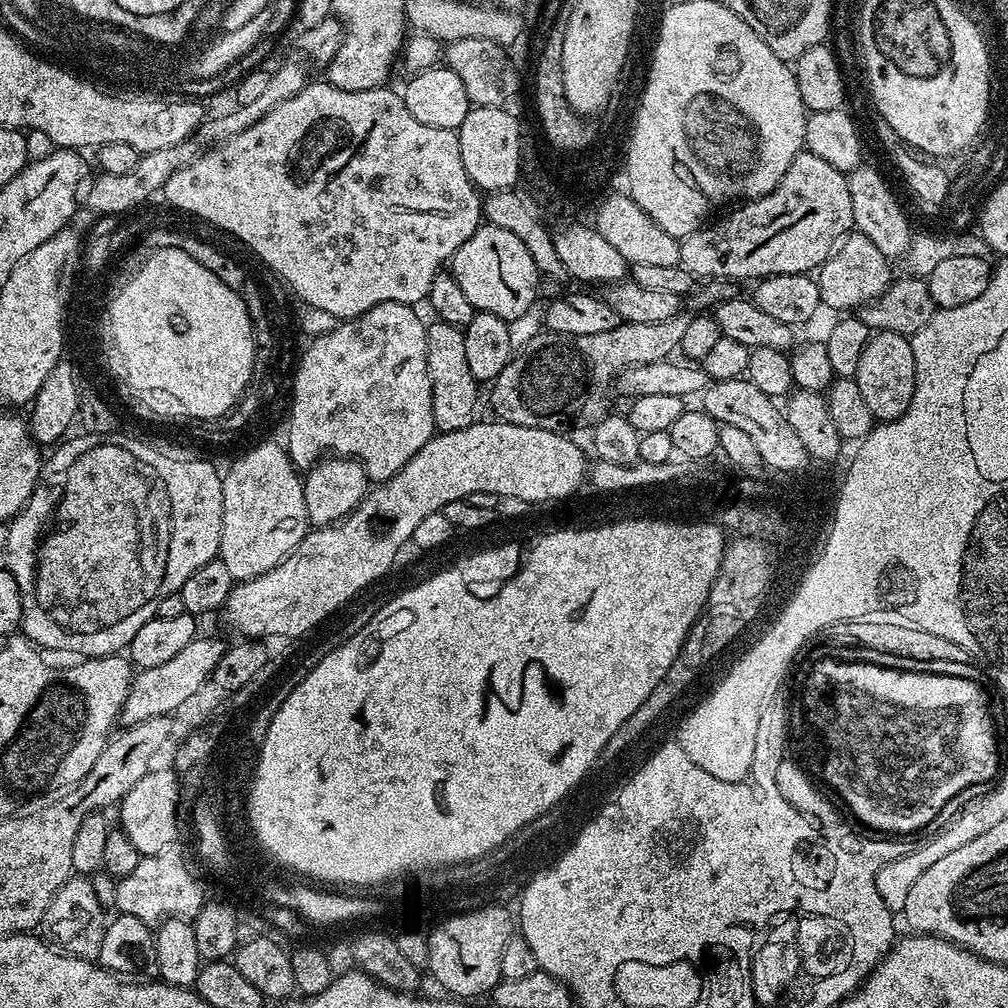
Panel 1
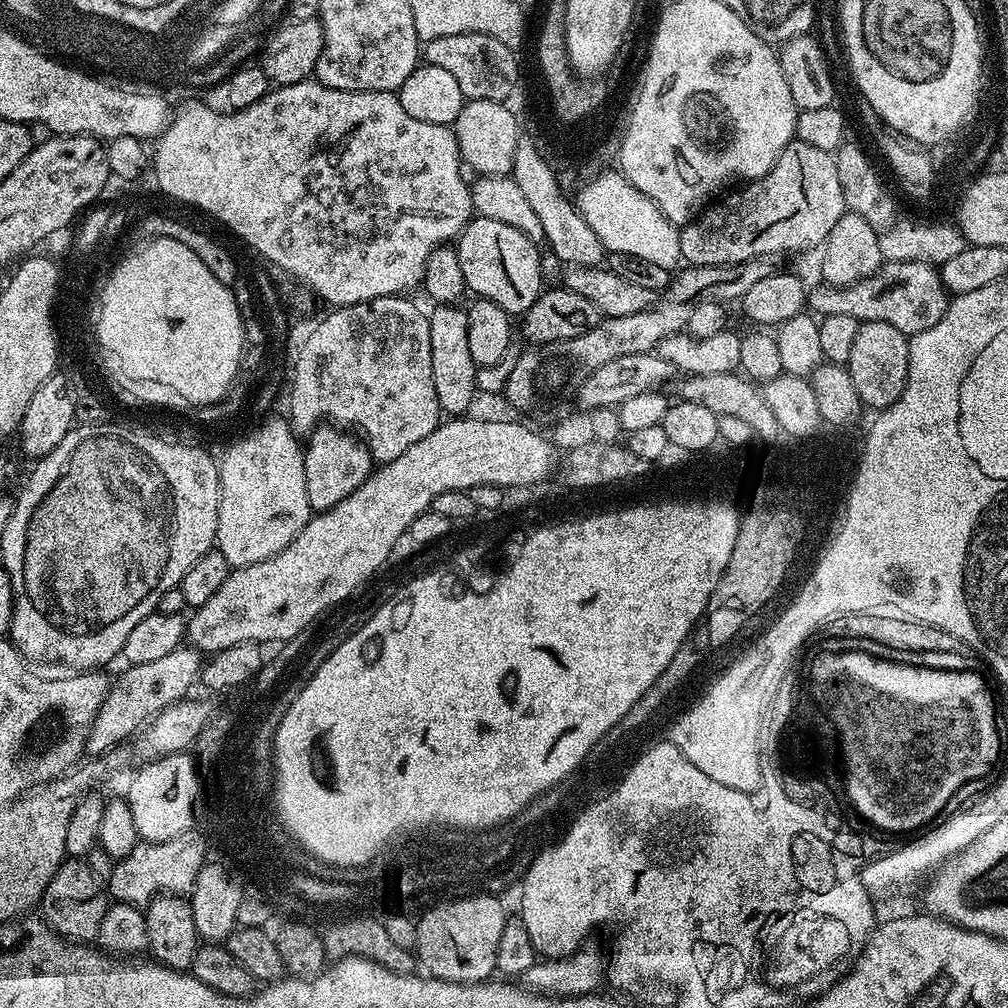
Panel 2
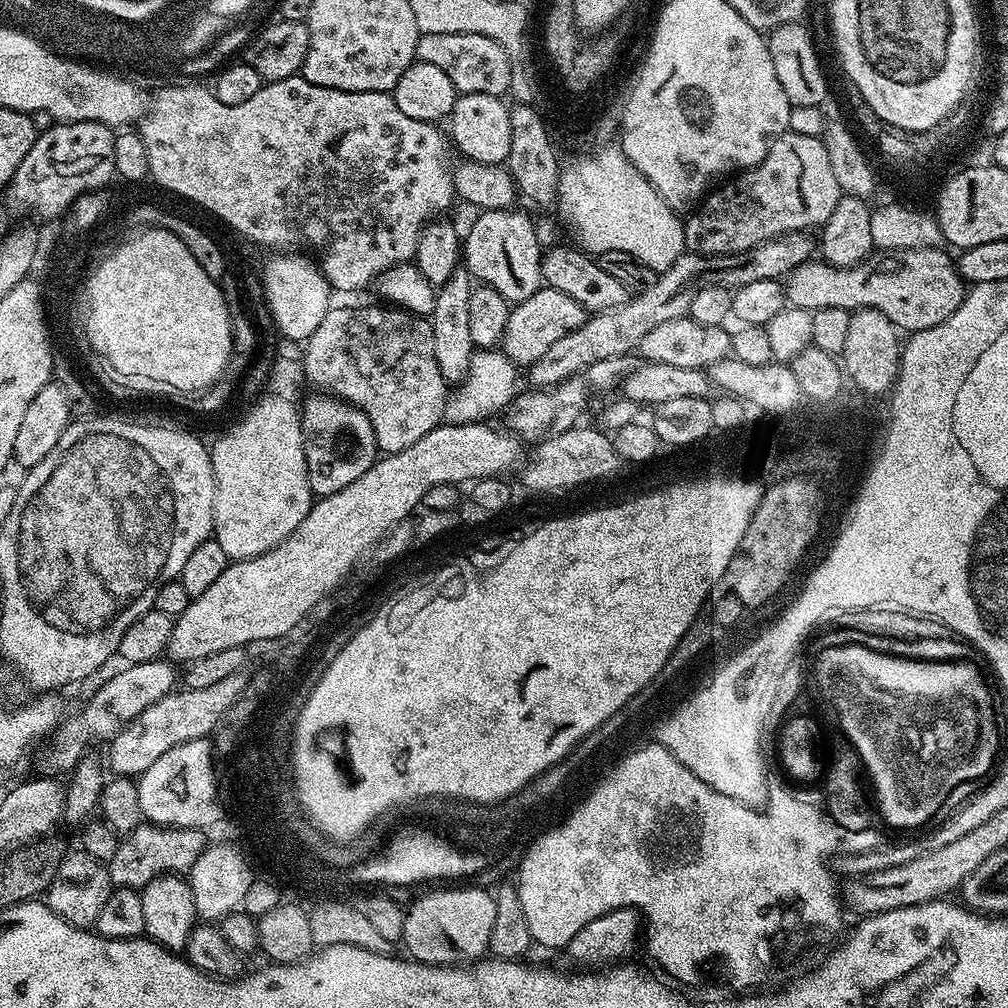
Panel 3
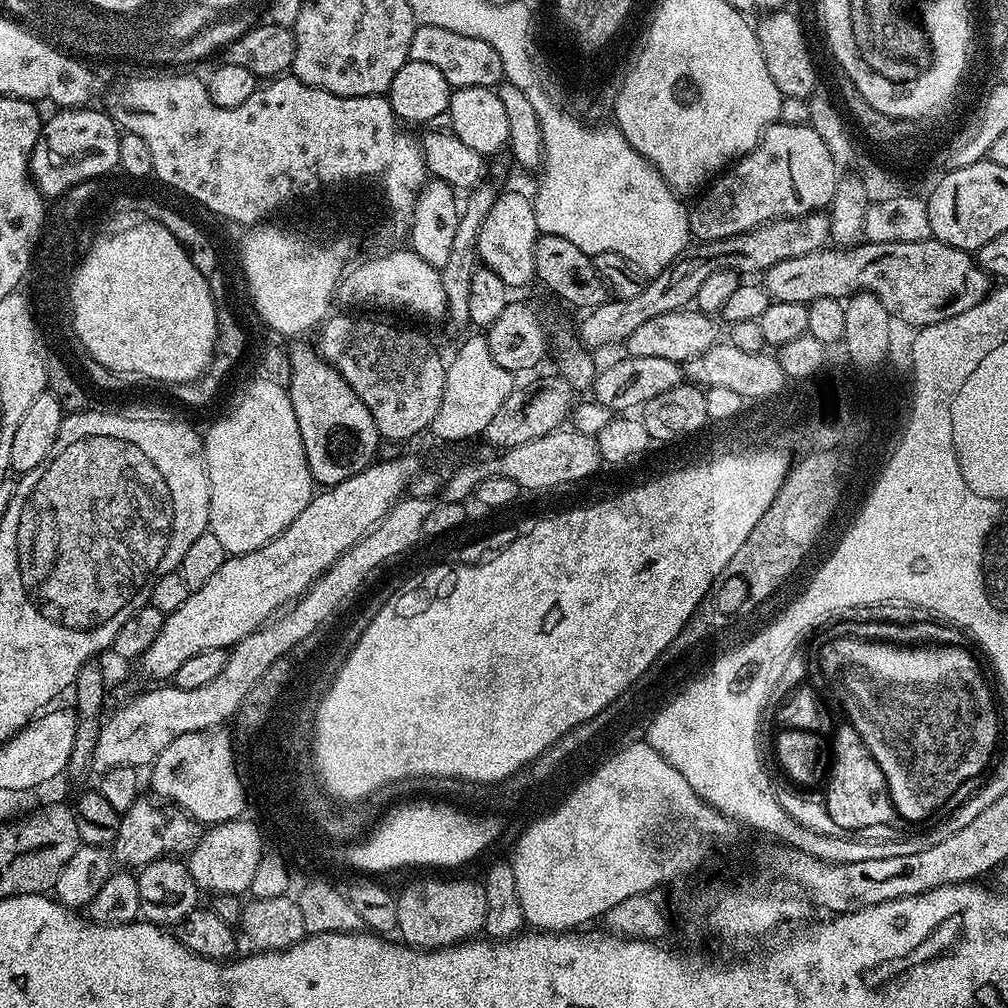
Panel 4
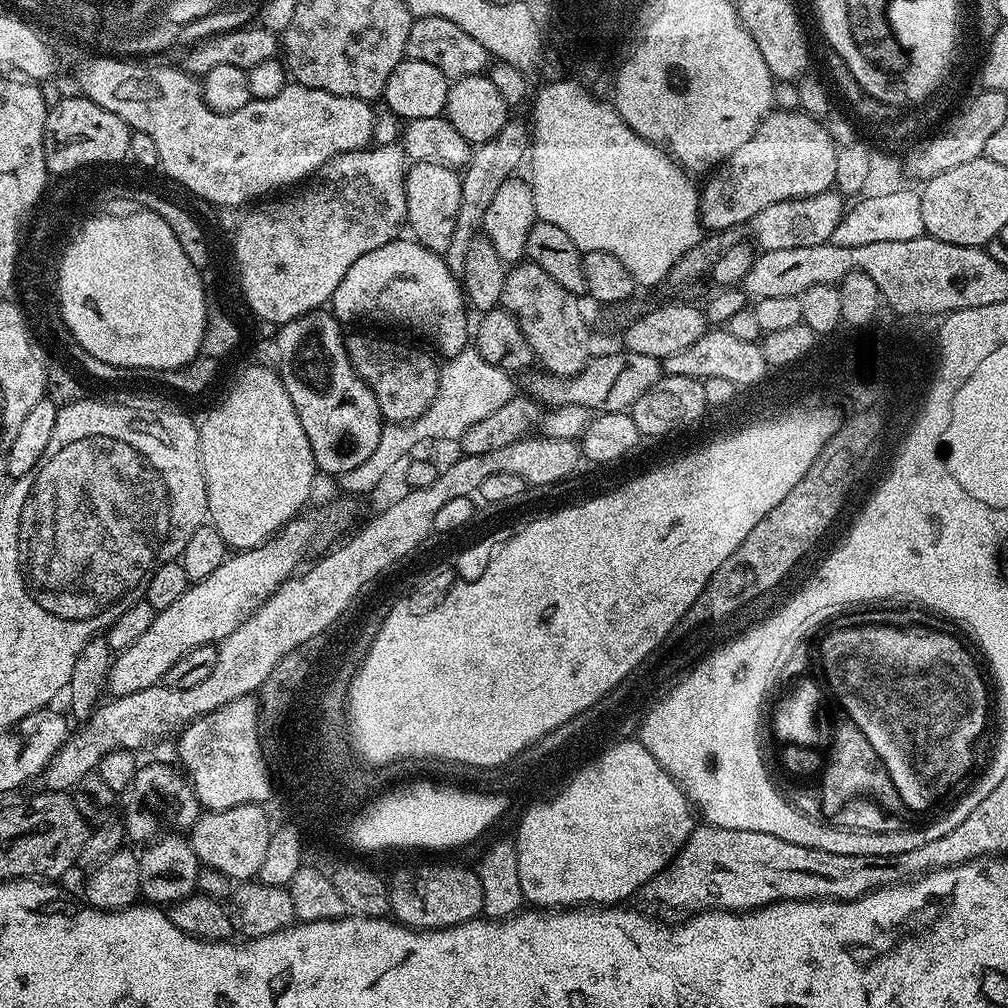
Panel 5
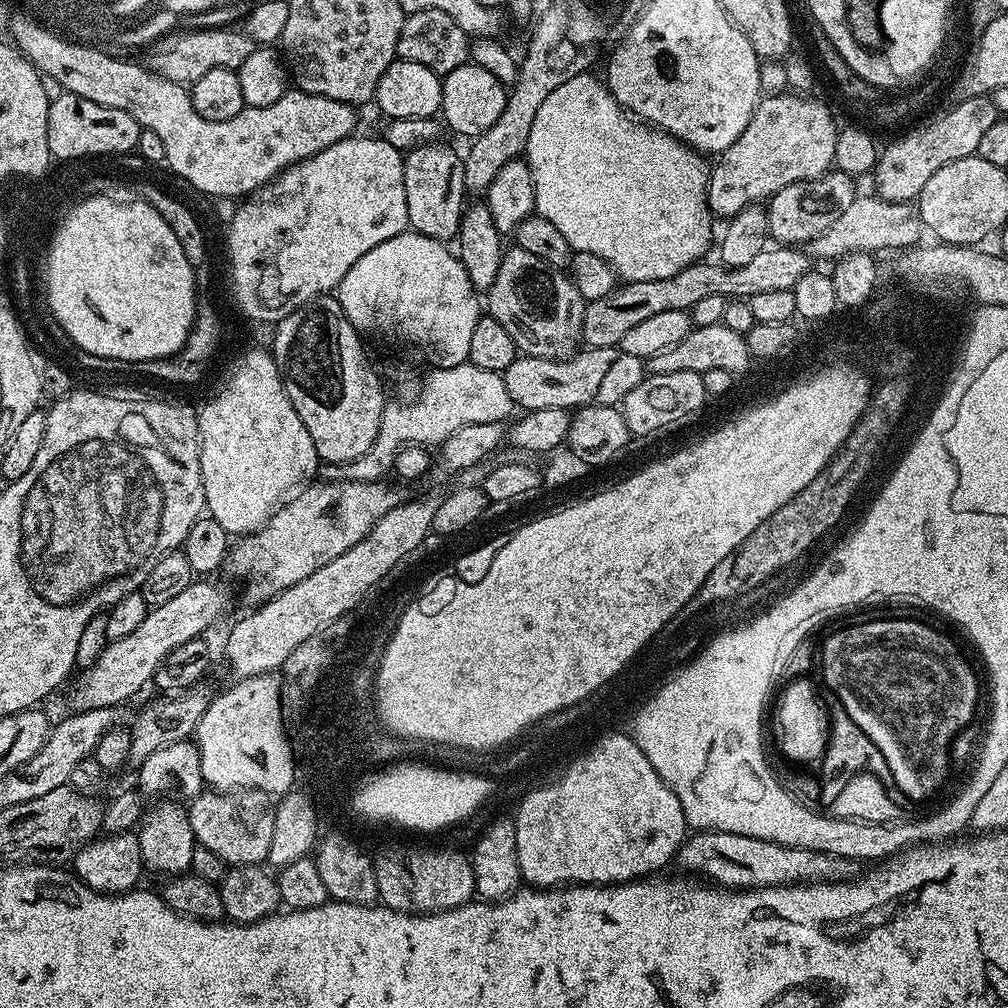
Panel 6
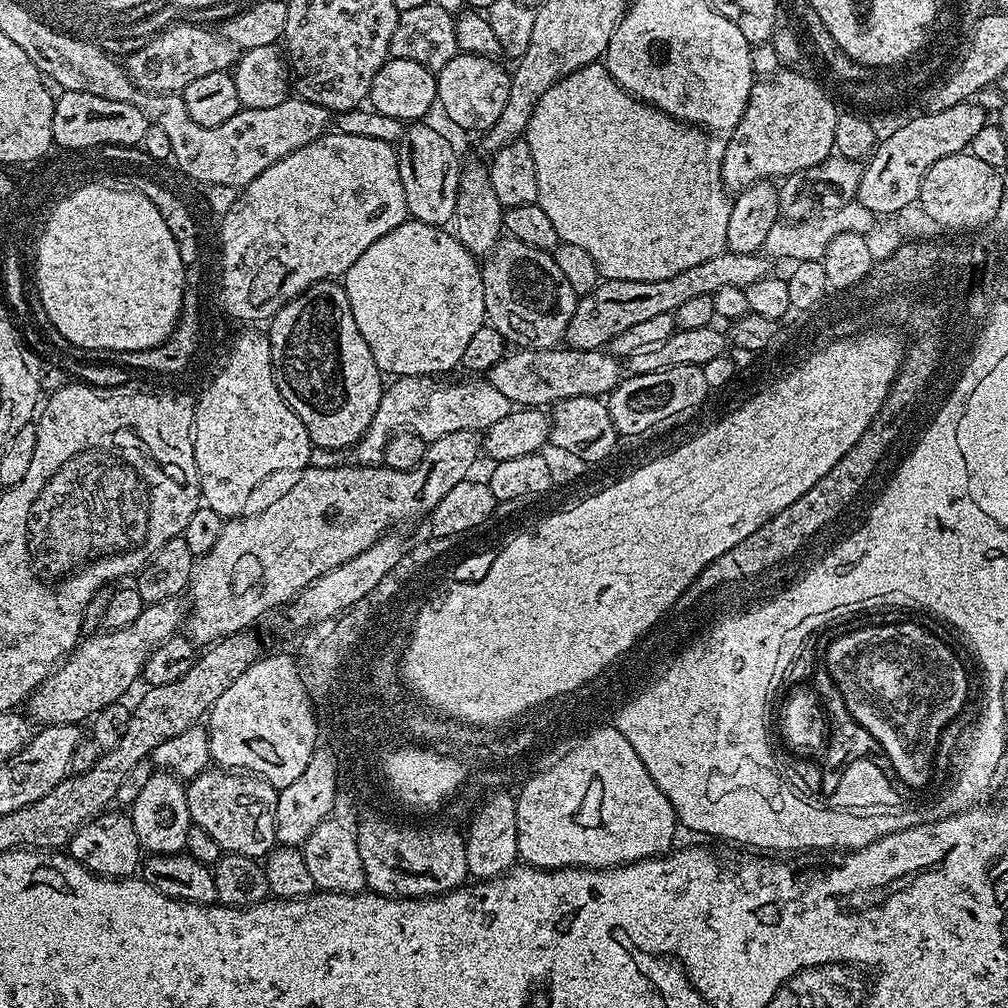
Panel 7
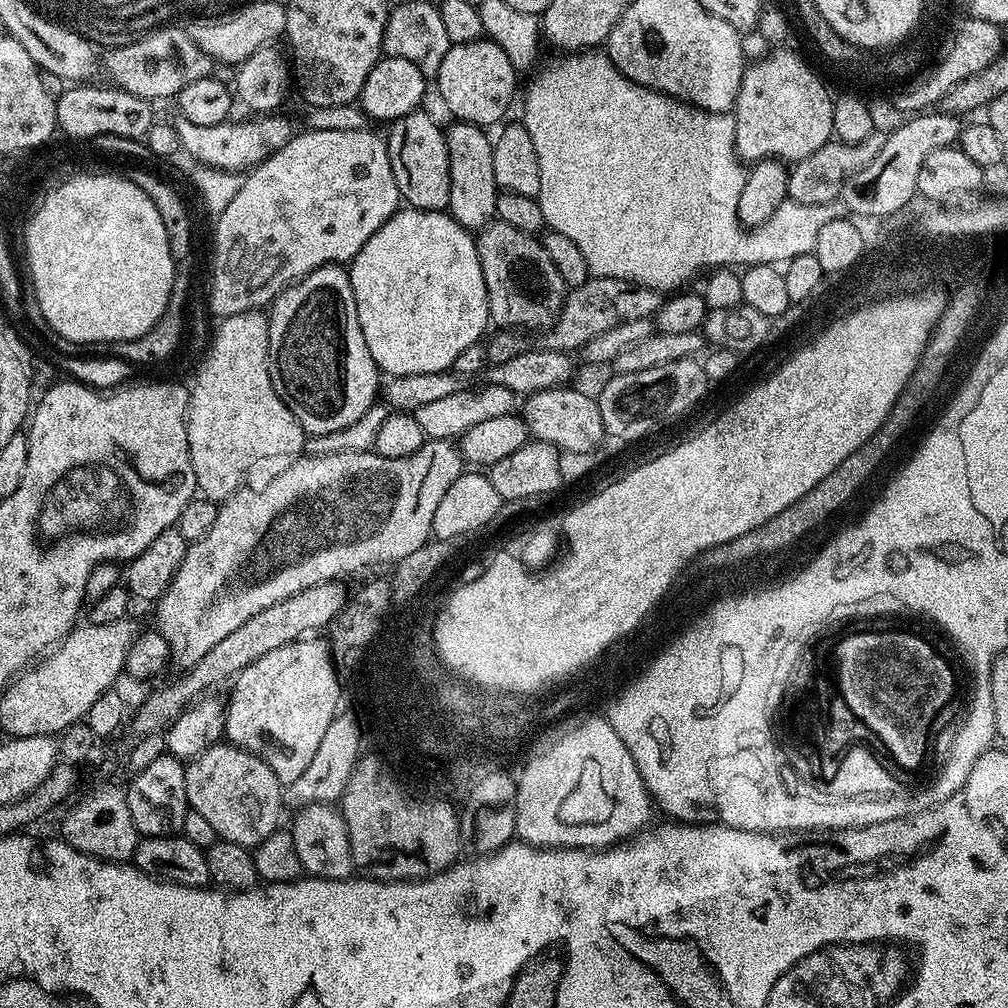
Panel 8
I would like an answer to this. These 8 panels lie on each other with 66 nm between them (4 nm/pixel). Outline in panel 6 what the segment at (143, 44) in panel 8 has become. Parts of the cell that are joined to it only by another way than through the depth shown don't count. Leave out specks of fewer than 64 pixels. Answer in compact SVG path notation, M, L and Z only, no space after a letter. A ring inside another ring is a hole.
M227 26L219 28L193 27L192 32L173 31L164 34L156 40L152 53L146 59L147 67L157 72L162 78L170 82L178 82L190 86L202 78L202 74L219 68L239 69L246 58L250 57L254 49L254 41L247 31L238 30L239 27Z

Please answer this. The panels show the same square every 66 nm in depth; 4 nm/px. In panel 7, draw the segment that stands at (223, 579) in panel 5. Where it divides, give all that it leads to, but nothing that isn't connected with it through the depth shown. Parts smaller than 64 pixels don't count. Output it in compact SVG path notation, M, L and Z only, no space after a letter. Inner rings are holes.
M168 600L165 604L145 604L142 614L138 614L138 618L134 618L134 622L130 626L122 626L122 630L113 632L104 630L95 636L84 636L80 643L68 653L63 663L53 671L52 675L43 680L39 688L28 697L26 701L27 715L40 726L79 725L80 720L87 721L106 706L124 698L124 695L131 690L132 683L141 679L146 658L150 658L152 651L162 642L166 642L181 631L186 612L183 607L180 609L178 605L176 600Z

